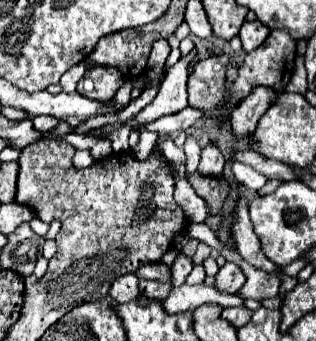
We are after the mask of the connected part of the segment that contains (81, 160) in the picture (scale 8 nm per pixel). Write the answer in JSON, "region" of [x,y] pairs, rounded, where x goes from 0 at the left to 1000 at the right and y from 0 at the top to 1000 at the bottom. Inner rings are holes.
{"region":[[[244,440],[231,460],[231,484],[241,496],[263,496],[301,478],[282,440]]]}

